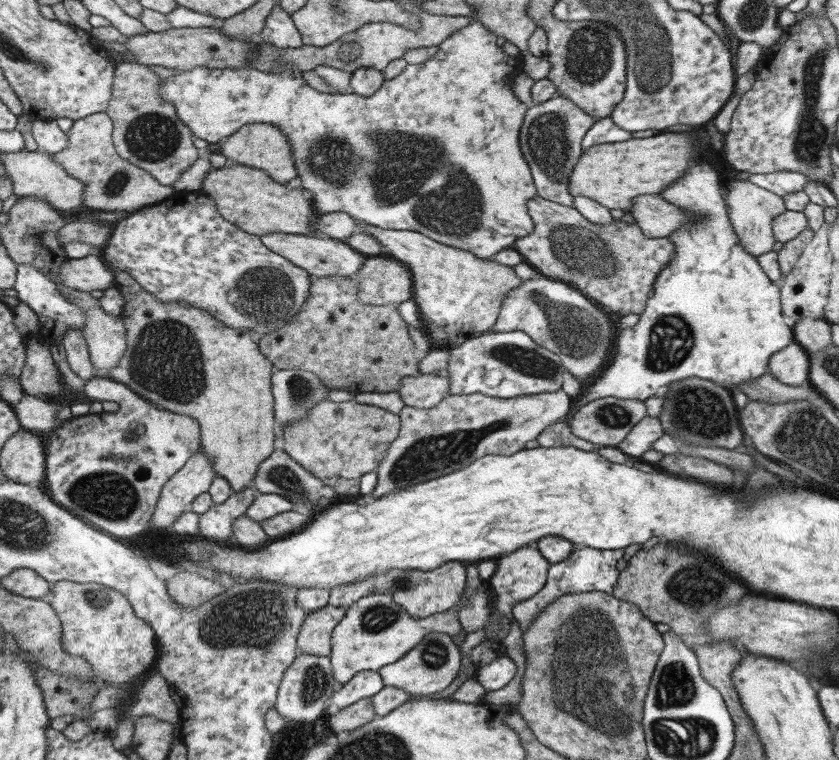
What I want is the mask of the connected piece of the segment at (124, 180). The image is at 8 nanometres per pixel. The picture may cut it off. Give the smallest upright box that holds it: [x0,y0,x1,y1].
[50,112,173,212]

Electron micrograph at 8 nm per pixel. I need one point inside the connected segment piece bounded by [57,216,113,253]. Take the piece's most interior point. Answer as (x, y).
(83, 230)

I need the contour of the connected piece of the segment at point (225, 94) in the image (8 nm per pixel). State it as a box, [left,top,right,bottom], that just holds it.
[157,20,536,260]

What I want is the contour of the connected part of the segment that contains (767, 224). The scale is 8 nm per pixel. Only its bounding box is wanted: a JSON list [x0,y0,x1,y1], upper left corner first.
[722,180,783,258]

